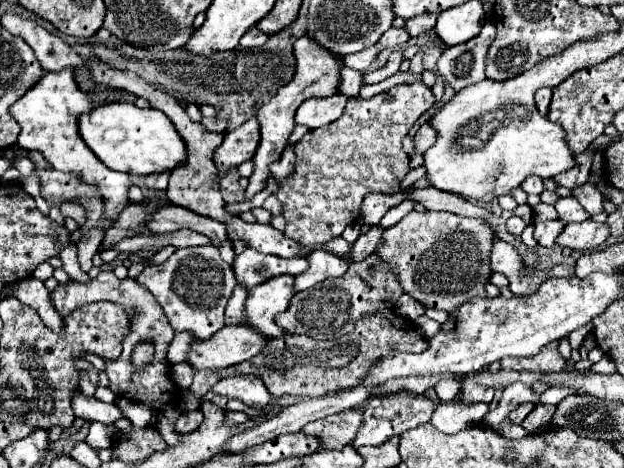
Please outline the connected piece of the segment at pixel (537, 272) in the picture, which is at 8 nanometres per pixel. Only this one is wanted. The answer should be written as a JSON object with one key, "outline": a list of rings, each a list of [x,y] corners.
{"outline":[[[494,237],[490,265],[492,265],[492,271],[504,273],[508,277],[512,293],[534,293],[540,287],[540,283],[548,277],[570,277],[572,275],[572,271],[564,263],[554,265],[550,271],[526,267],[516,247],[498,237]]]}

